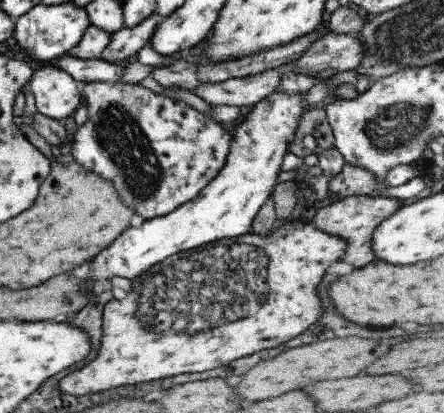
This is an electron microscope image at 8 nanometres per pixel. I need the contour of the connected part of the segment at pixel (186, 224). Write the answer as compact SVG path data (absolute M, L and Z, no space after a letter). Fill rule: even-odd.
M303 91L295 94L278 92L256 101L253 109L231 130L229 153L217 176L192 201L167 213L167 216L135 222L117 235L103 252L87 261L89 269L79 288L95 297L93 289L104 279L118 275L131 280L175 253L203 243L247 234L259 208L270 199L279 183L279 167L283 155L288 153L287 145L293 141L299 119L311 108L303 100L303 94Z

